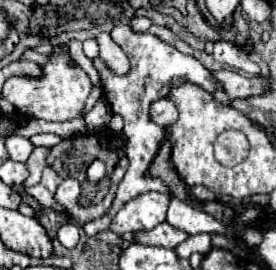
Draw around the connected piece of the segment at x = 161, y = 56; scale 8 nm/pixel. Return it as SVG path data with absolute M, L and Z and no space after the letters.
M116 25L112 29L112 39L128 55L130 71L124 77L118 77L114 71L110 71L106 67L104 61L98 61L98 59L94 59L94 67L98 69L100 79L104 81L104 97L106 97L112 113L118 113L124 119L124 135L128 137L126 155L130 159L130 167L128 167L128 171L116 191L116 197L114 197L110 211L104 217L84 225L84 231L88 237L94 237L98 231L108 229L110 219L114 217L114 211L118 211L124 203L128 203L136 195L148 193L148 191L166 191L166 187L160 179L148 179L148 175L146 175L146 171L148 171L148 167L150 167L150 163L152 163L154 155L158 153L160 143L164 139L164 129L160 125L156 125L150 117L150 105L162 97L162 91L168 89L170 85L180 85L180 83L182 85L194 83L210 93L214 89L222 89L222 87L218 87L218 81L212 77L212 73L196 57L180 53L176 47L172 47L170 43L162 41L160 37L156 37L152 33L136 33L136 31L132 31L130 25Z

